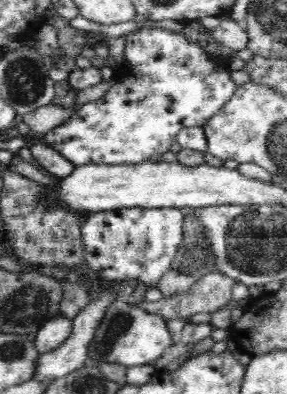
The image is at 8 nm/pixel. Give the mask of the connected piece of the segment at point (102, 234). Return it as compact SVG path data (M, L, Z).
M176 207L87 214L81 230L86 264L99 280L140 281L154 287L174 261L183 239L184 222L185 215Z

